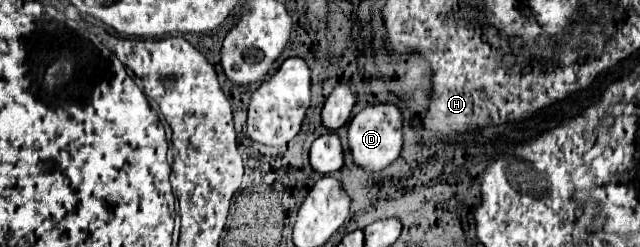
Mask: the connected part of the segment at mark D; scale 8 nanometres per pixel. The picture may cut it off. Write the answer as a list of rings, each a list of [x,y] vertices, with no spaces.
[[[377,104],[363,108],[351,122],[349,122],[349,150],[353,162],[369,172],[379,172],[387,168],[401,152],[403,144],[401,132],[401,112],[393,104]]]

